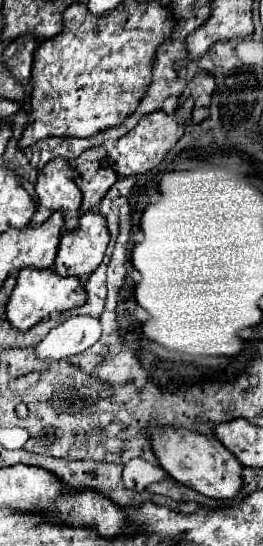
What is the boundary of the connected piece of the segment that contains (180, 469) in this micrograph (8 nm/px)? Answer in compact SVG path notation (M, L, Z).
M164 429L152 433L154 453L162 469L174 477L178 483L198 491L204 497L212 499L234 499L242 491L242 465L238 463L236 455L230 453L216 437L206 437L186 429Z

